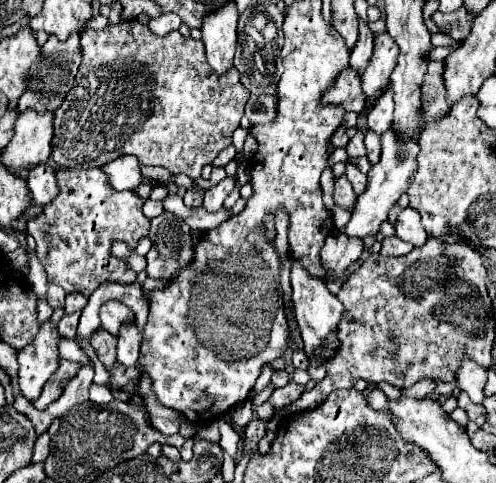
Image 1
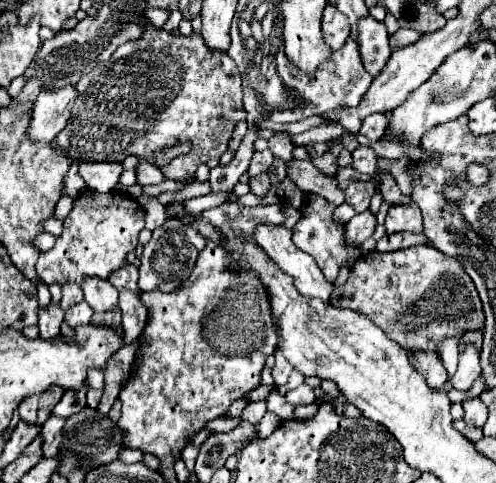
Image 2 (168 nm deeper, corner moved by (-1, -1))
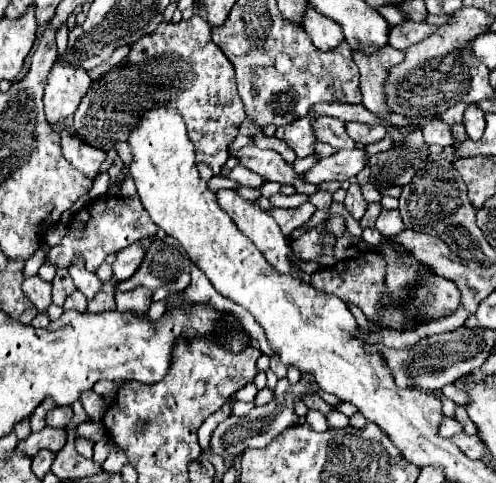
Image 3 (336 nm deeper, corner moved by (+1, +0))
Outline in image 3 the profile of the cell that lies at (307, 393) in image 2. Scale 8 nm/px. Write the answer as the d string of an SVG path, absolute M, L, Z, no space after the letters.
M314 394L314 396L306 396L302 402L308 406L308 410L320 410L322 414L328 414L328 412L332 410L332 406L326 404L318 394Z

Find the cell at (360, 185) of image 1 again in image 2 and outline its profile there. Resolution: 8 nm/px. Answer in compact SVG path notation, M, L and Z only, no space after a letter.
M374 179L372 181L354 181L346 187L344 197L346 197L346 203L354 207L356 213L362 213L370 207L370 199L372 199L374 191L376 191Z

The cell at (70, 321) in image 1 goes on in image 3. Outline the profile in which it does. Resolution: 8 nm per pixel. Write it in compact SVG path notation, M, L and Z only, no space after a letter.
M74 292L72 296L68 296L66 298L66 302L64 302L64 310L76 310L76 312L86 312L86 304L88 304L88 300L86 300L86 296L82 296L82 292Z

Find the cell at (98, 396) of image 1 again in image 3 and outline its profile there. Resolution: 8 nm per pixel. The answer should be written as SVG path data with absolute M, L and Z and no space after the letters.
M88 390L88 392L82 392L80 402L82 402L82 406L84 406L84 410L86 410L86 414L88 414L90 420L94 420L94 422L102 420L102 416L106 412L102 396L98 396L94 390Z

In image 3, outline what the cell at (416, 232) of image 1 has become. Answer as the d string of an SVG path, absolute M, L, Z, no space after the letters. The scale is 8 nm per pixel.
M382 210L382 214L378 216L378 222L376 222L376 228L380 230L382 236L394 236L394 234L402 232L406 226L404 226L398 210Z

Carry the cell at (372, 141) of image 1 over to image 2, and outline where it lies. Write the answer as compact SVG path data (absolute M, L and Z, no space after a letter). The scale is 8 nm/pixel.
M358 147L356 151L352 151L352 163L350 167L358 173L368 173L368 175L374 175L376 173L376 153L374 149L370 147Z

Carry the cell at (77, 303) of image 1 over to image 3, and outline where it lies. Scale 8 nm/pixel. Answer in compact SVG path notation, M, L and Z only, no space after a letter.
M66 268L56 270L56 276L52 280L52 302L56 306L62 306L66 302L66 298L70 296L70 292L74 292L74 290L76 290L76 286L74 286L68 270Z

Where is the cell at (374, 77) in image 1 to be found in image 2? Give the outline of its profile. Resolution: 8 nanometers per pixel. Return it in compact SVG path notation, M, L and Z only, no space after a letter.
M364 17L358 21L358 49L364 63L364 69L376 77L388 57L390 57L390 45L388 45L388 31L382 21L376 21L374 17Z

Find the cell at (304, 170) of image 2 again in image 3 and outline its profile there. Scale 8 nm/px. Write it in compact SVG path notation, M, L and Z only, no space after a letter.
M246 146L240 150L230 150L230 154L240 158L242 166L260 174L264 180L278 184L294 184L294 180L304 180L304 174L296 174L294 166L288 164L276 150L260 150L258 146Z

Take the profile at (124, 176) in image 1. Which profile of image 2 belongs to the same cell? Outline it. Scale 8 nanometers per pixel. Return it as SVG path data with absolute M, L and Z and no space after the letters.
M116 161L102 163L78 163L80 177L86 185L98 193L110 193L118 185L118 177L122 173L122 165Z

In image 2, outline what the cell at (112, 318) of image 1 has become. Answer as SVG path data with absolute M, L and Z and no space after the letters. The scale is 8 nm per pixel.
M86 277L82 291L84 291L84 301L98 313L110 311L118 305L118 289L106 279Z

